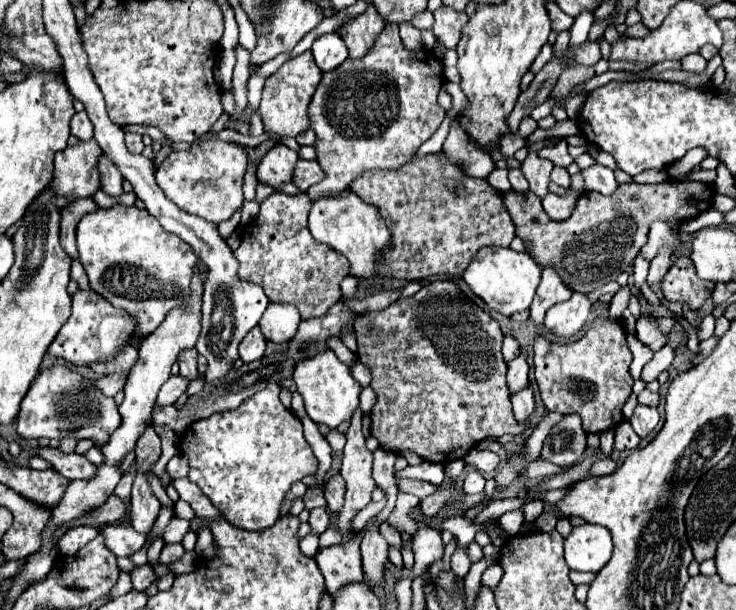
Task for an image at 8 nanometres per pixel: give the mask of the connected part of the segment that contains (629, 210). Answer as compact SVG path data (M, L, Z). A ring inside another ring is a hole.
M663 182L663 184L621 184L613 196L583 192L575 212L561 222L545 216L541 198L533 192L505 192L503 204L515 224L515 236L525 242L531 258L541 266L553 266L561 280L581 294L615 280L639 250L647 244L649 224L653 220L685 222L709 208L711 188L703 182Z

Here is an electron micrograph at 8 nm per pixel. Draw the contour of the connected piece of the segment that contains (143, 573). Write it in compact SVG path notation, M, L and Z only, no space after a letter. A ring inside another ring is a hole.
M137 566L133 572L131 572L131 580L133 580L133 588L135 590L139 590L139 592L143 592L149 584L153 584L153 580L155 580L157 576L155 576L155 570L151 568L151 566Z

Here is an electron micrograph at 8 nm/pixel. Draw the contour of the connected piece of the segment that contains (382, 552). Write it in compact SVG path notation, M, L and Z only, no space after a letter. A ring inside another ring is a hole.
M379 526L365 532L361 542L361 560L363 560L363 576L377 590L383 584L383 568L387 562L389 544L379 534Z

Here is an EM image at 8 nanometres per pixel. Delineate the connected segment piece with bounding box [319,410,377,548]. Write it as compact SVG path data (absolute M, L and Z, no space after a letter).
M357 410L357 412L353 414L353 420L351 420L349 430L345 432L345 436L347 436L347 446L345 446L343 464L341 464L341 476L343 476L345 488L347 488L347 492L345 492L345 504L343 504L343 508L337 512L337 520L335 520L333 524L329 524L329 528L327 528L327 530L321 534L321 538L319 538L319 546L323 546L323 548L325 548L325 546L331 546L331 544L343 542L345 534L353 532L351 520L357 516L357 512L361 512L361 510L371 502L371 494L373 494L373 490L377 488L377 484L375 484L375 480L373 480L373 476L371 476L373 454L365 448L365 436L363 436L363 432L361 432L361 416L363 416L363 412Z

